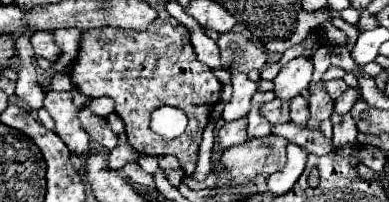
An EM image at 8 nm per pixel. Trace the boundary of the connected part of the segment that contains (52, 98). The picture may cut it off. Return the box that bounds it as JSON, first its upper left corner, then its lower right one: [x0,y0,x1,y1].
[43,92,91,158]

